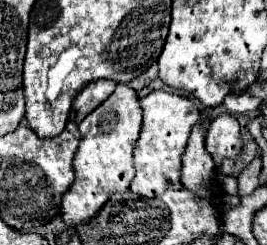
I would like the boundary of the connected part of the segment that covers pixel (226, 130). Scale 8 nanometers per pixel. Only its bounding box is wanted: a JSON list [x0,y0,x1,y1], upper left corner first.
[205,113,241,165]

